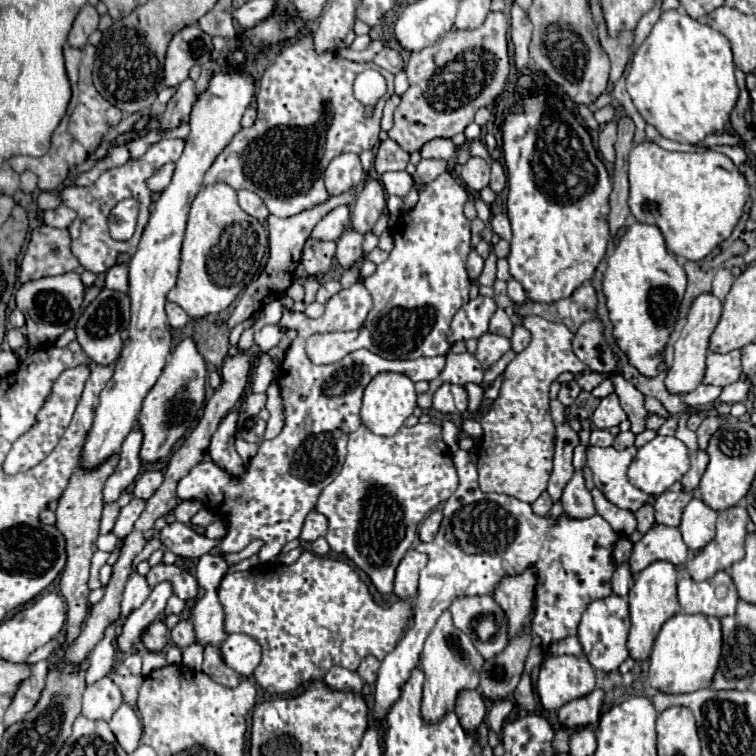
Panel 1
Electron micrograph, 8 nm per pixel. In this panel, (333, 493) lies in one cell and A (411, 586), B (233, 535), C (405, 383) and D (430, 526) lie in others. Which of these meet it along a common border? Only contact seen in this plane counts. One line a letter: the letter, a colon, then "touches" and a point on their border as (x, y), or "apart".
A: touches (397, 566)
B: touches (342, 465)
C: touches (378, 433)
D: touches (422, 520)

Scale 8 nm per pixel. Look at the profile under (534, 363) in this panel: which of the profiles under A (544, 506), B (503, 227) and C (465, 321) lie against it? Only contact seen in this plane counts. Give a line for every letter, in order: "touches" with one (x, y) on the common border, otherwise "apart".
A: touches (537, 496)
B: apart
C: apart

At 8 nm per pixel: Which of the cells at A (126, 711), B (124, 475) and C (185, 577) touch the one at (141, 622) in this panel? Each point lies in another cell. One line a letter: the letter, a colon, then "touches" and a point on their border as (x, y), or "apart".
A: apart
B: apart
C: touches (165, 579)

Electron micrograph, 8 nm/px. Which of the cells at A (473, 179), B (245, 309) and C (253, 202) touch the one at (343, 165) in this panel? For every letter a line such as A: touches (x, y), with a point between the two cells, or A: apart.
A: apart
B: touches (342, 193)
C: apart

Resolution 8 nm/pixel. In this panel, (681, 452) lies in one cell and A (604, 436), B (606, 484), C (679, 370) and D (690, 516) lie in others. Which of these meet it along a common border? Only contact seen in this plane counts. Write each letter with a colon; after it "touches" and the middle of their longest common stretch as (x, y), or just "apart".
A: apart
B: touches (631, 482)
C: apart
D: apart

